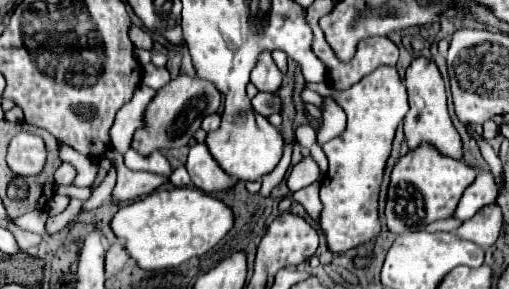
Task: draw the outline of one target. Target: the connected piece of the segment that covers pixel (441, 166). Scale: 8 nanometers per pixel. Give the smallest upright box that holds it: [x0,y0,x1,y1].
[386,144,476,234]

